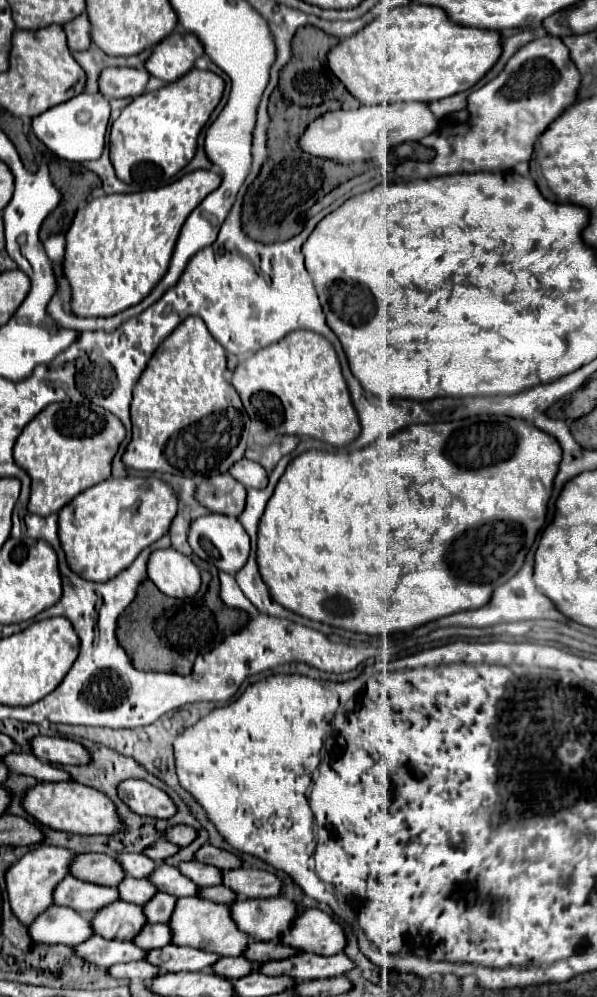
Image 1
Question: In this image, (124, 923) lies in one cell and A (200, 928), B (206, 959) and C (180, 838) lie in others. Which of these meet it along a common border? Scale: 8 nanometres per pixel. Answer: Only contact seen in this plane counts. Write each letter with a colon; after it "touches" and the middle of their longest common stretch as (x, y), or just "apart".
A: apart
B: apart
C: apart

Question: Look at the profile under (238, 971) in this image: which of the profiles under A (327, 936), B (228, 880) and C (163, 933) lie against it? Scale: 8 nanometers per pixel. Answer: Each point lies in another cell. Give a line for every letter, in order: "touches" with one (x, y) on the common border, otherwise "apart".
A: apart
B: apart
C: apart

